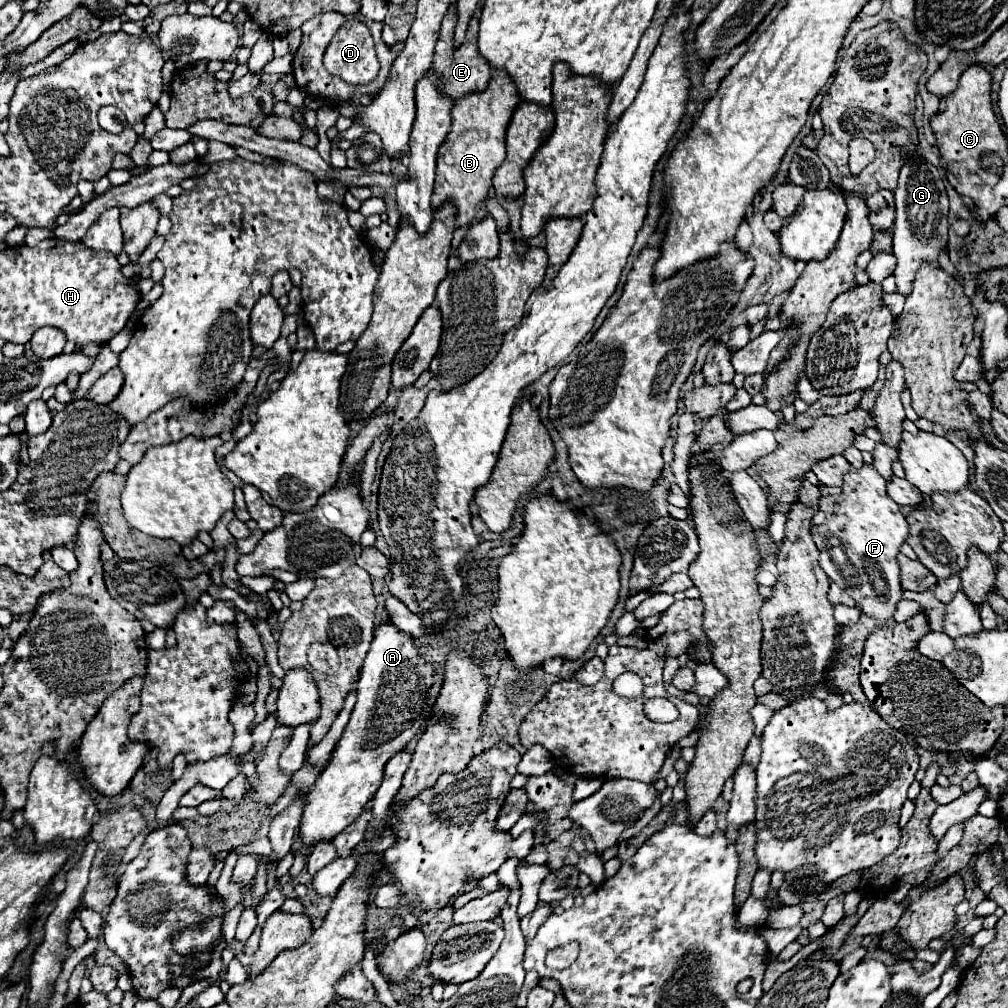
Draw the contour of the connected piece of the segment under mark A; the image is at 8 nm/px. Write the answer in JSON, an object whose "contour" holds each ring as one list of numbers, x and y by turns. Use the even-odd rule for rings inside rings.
{"contour":[[383,623,375,629,375,637,371,641,371,649,363,661,363,667,359,671,359,681,357,681,357,703,351,713,351,719,331,755,329,765,321,771,317,777,313,789,305,795,305,805,303,805,303,817,299,823,299,839,307,849,313,849,315,845,323,841,331,841,337,833,341,833,363,809,367,803,373,799,375,789,379,789,383,781,383,767,385,763,401,751,413,735,425,727,427,717,429,717,429,707,425,705,425,693,433,683,433,667,427,665,419,655,415,645,411,643,411,635,399,631,391,623]]}

